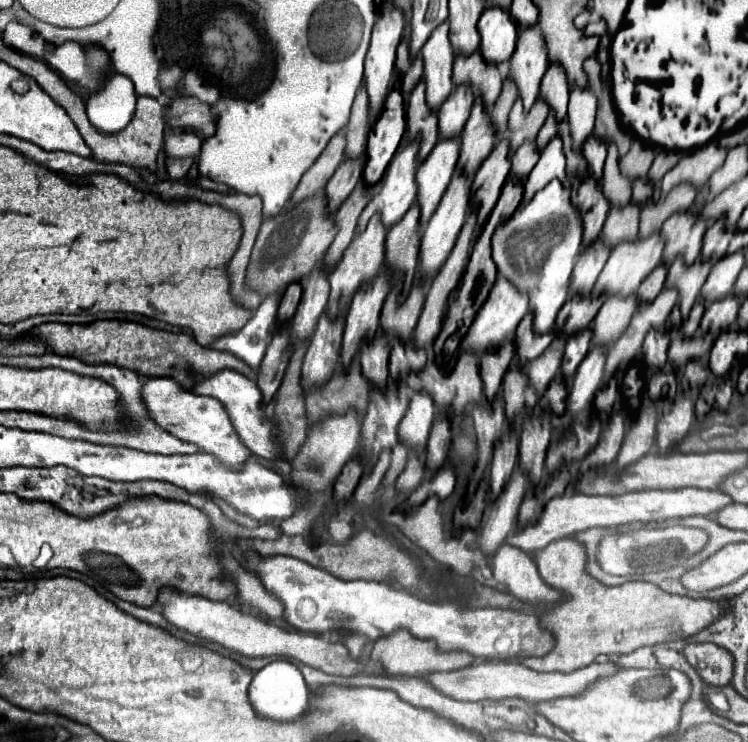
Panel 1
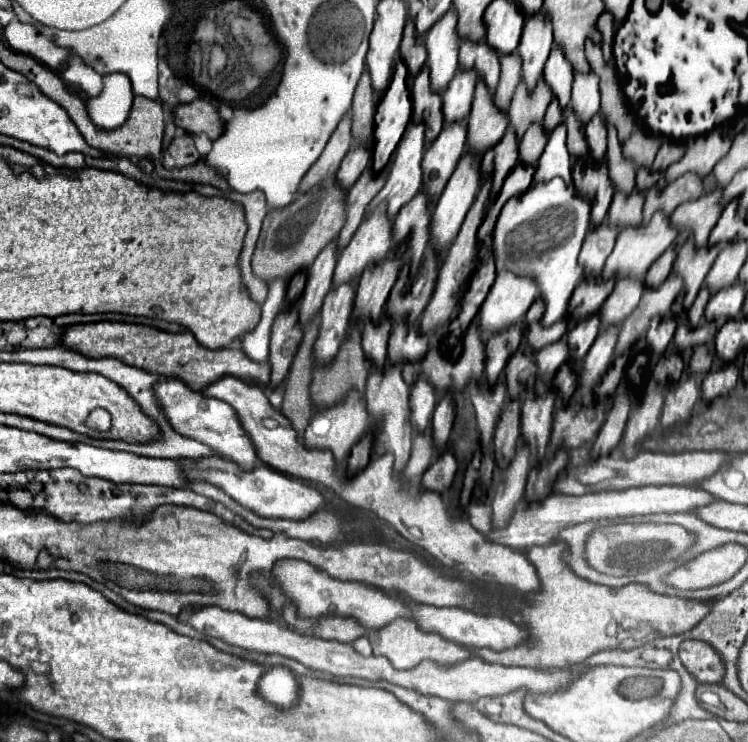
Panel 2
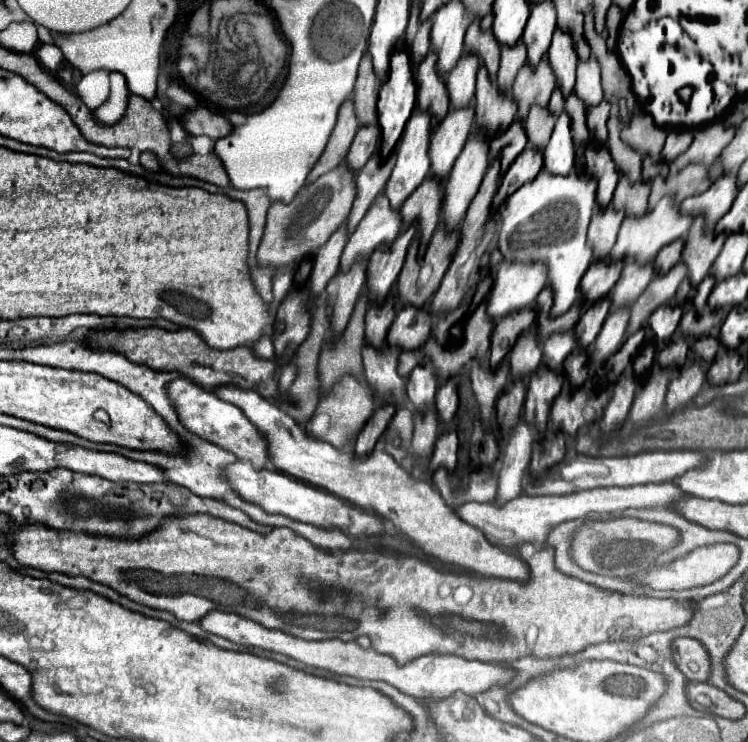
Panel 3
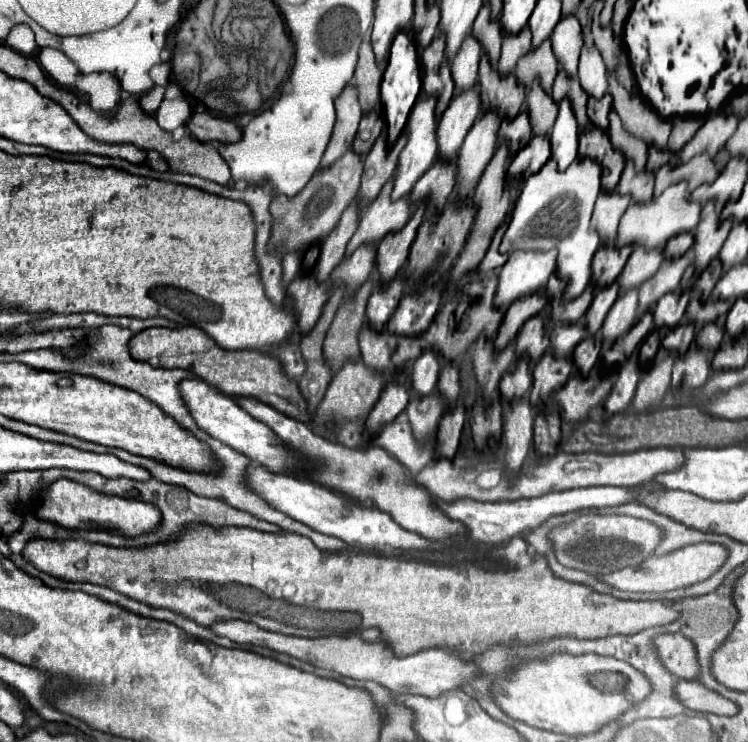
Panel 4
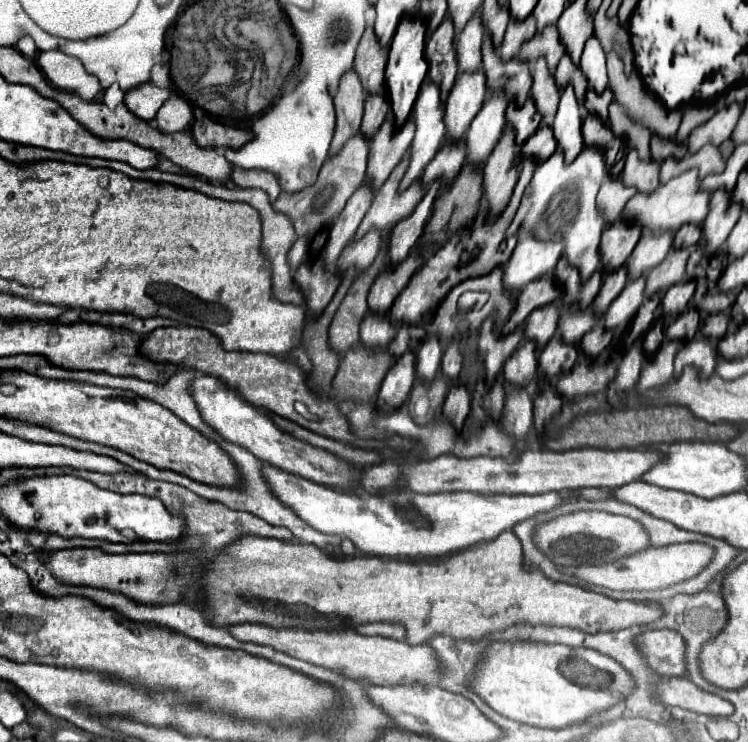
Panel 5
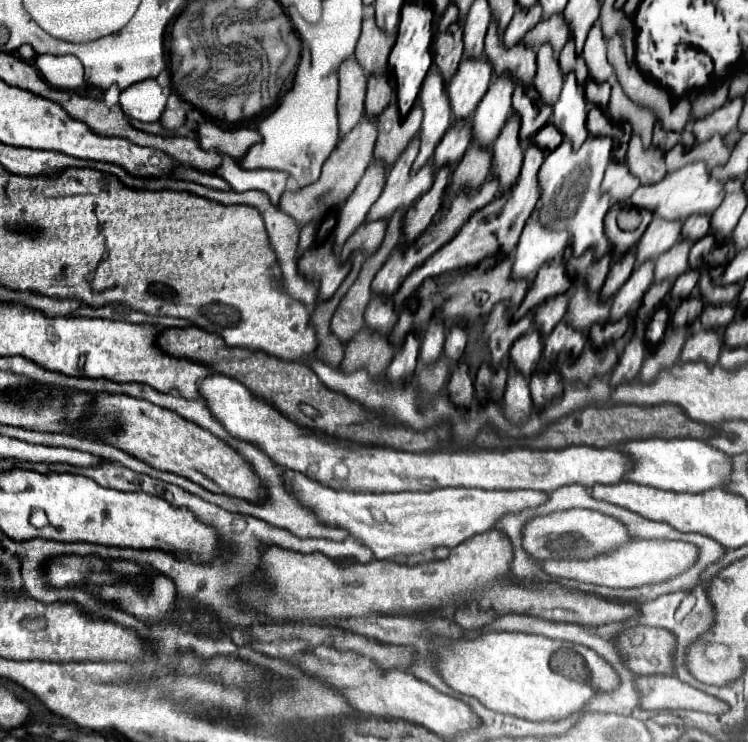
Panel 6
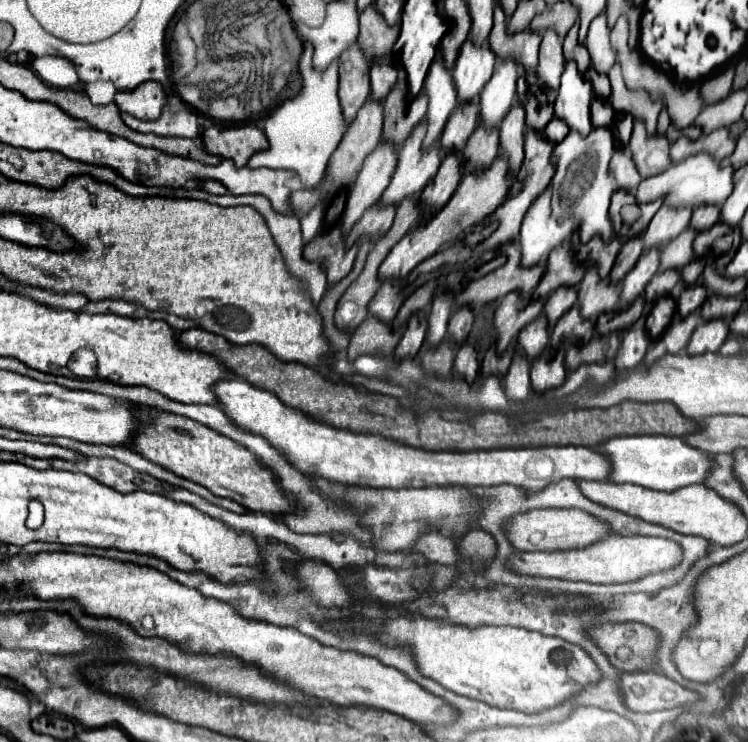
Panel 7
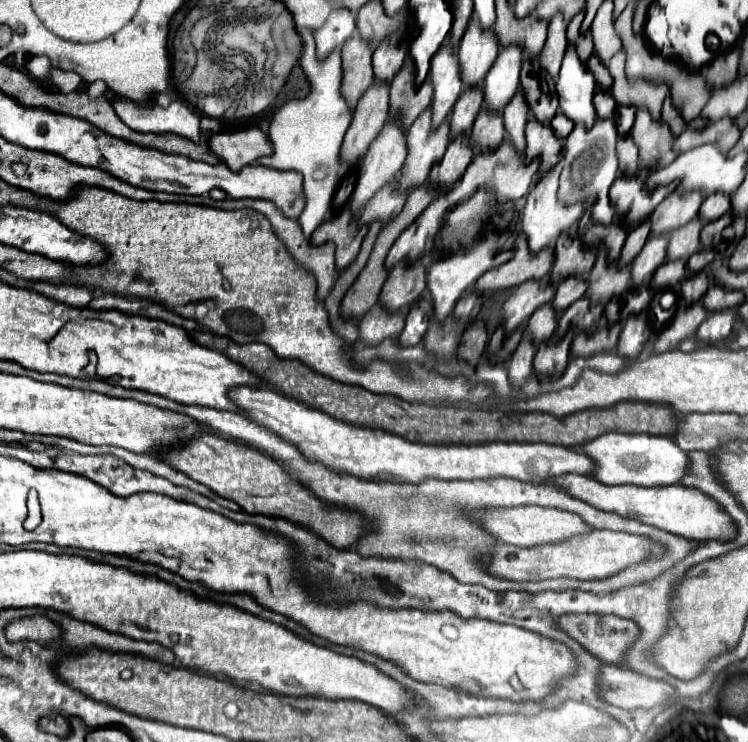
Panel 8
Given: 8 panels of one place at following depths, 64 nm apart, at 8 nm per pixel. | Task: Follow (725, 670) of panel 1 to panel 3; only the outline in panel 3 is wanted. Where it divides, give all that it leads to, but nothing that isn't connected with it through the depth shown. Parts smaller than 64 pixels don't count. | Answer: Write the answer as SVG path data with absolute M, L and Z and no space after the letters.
M676 638L672 642L674 664L692 682L706 682L710 674L710 660L704 646L692 638Z

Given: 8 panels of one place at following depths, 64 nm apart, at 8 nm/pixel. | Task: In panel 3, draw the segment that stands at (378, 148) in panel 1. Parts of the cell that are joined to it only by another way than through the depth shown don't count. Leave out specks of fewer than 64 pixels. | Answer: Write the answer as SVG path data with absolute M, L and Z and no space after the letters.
M402 46L392 54L388 80L384 80L384 84L380 88L380 98L378 98L378 120L380 120L380 128L382 128L382 158L386 158L392 152L392 148L396 146L396 142L400 140L404 126L406 126L408 118L412 116L414 108L416 108L414 66L412 66L408 50Z

